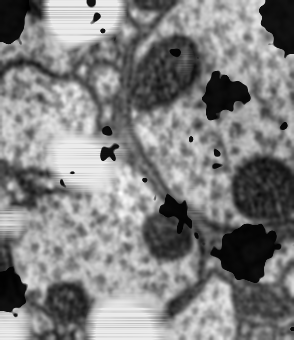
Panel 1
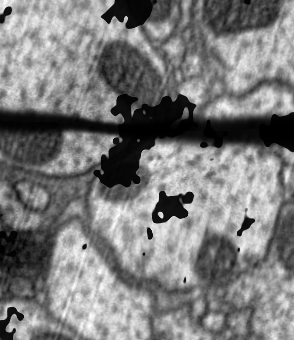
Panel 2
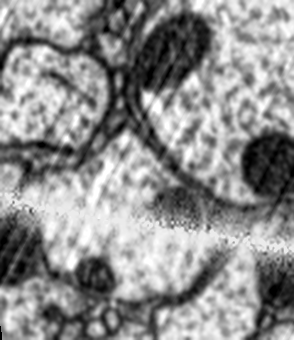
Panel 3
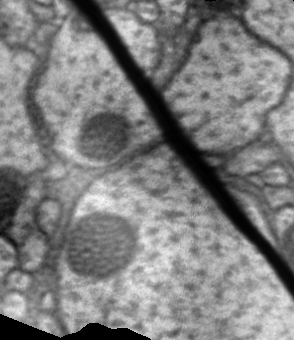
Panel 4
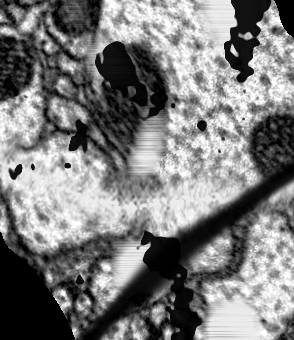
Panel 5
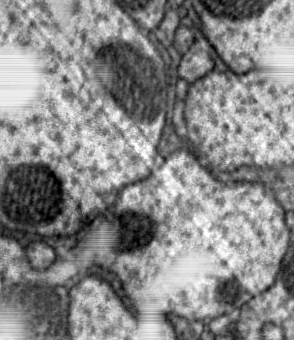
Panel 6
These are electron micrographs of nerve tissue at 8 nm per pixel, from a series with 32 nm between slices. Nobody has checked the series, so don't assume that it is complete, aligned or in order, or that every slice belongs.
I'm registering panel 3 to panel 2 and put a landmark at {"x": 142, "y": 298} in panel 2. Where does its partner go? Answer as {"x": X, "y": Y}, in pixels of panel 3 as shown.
{"x": 166, "y": 312}

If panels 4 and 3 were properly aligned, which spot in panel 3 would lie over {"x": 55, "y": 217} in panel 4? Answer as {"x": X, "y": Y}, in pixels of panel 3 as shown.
{"x": 263, "y": 222}

